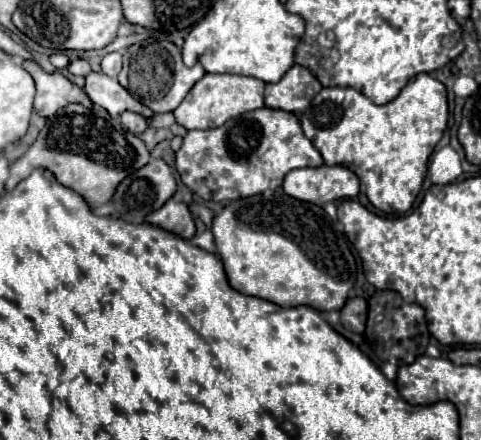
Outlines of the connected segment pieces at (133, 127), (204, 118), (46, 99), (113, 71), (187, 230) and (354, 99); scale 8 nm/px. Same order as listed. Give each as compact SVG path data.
M123 112L121 114L121 122L123 126L127 126L127 130L131 130L133 134L141 134L147 128L147 120L141 114L135 112Z
M205 74L185 96L185 100L175 108L177 124L187 130L207 130L219 128L227 120L237 118L239 114L247 114L263 108L263 88L265 84L253 76L241 74Z
M23 62L23 68L35 80L35 86L37 86L35 112L39 112L41 116L51 116L59 108L63 108L71 102L83 104L87 108L93 106L91 100L87 98L87 94L83 94L83 90L77 84L73 84L67 76L63 76L61 72L47 74L37 62Z
M111 52L101 60L101 72L107 74L109 78L117 78L117 74L121 72L121 54L119 52Z
M173 198L159 210L155 210L155 214L149 214L145 218L145 222L161 226L163 230L169 230L185 240L191 240L195 236L195 222L193 216L187 208L185 202L175 202Z
M419 74L409 80L401 94L383 106L373 104L367 96L353 88L323 88L311 100L309 108L301 114L301 126L305 136L321 152L327 166L345 166L359 176L359 180L365 184L365 194L369 202L377 210L385 214L405 214L413 206L423 186L429 156L447 126L447 94L445 86L429 74Z

